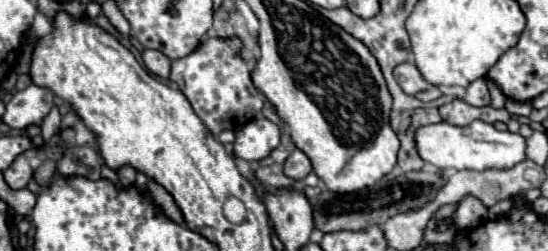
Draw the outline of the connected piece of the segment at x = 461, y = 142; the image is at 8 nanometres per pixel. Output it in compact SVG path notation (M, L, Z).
M473 120L469 126L453 126L449 122L429 124L417 130L415 140L419 156L441 170L507 170L527 160L527 140L519 132L497 130L493 124L483 120Z

